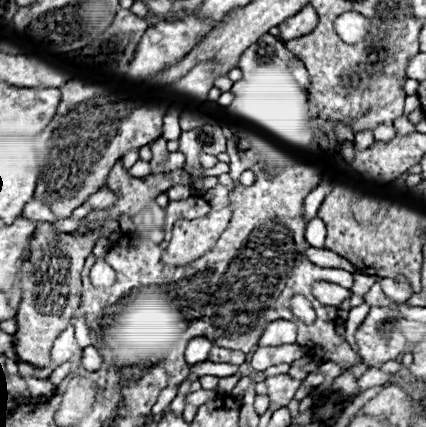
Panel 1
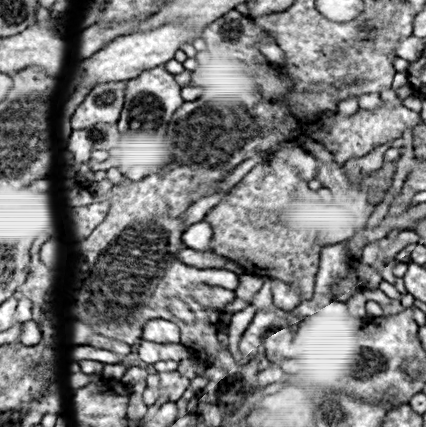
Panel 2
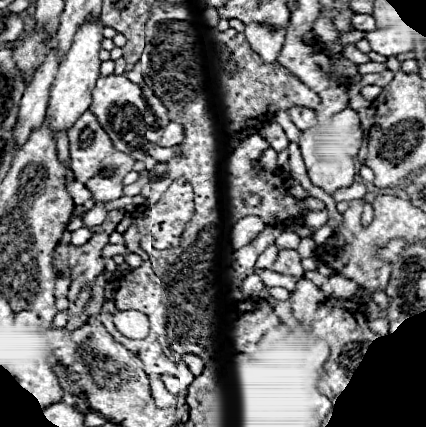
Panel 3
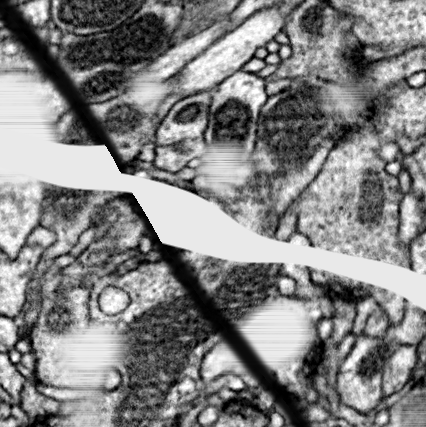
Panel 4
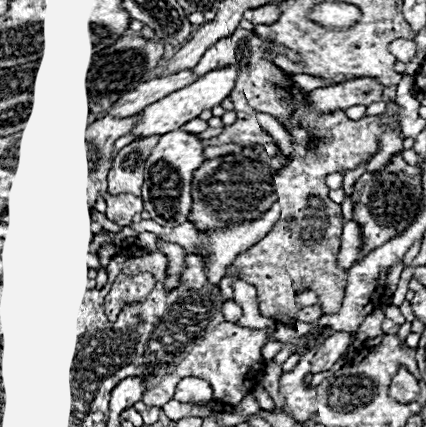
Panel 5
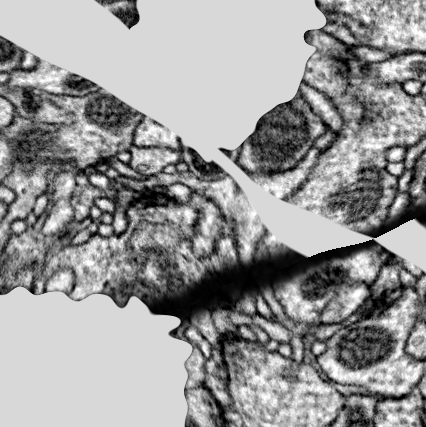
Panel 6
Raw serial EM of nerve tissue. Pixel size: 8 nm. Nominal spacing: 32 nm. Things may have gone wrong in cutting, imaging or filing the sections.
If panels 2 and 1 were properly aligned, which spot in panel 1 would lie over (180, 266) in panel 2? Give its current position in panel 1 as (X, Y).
(306, 265)

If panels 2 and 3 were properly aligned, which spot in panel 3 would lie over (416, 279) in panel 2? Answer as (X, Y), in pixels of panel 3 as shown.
(383, 42)

